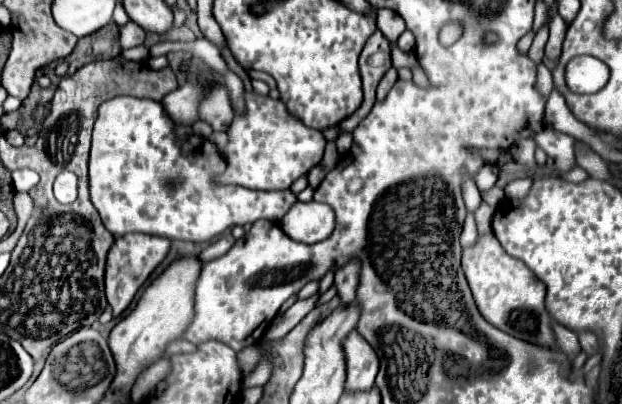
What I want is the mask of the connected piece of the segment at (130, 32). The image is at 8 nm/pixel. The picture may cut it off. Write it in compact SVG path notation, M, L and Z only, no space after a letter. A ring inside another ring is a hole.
M129 22L125 26L121 26L121 48L133 48L133 46L139 46L143 44L145 40L145 30L141 26L137 26L135 22Z

